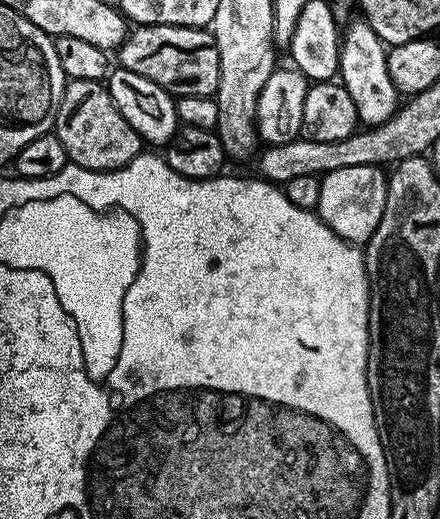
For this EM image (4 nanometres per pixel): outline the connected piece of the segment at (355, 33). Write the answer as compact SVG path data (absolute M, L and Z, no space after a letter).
M352 18L347 21L346 27L340 41L339 83L344 85L346 94L350 94L350 99L358 110L358 121L361 125L384 124L402 104L402 97L390 78L390 70L386 70L388 48L378 33L368 25L367 20Z

